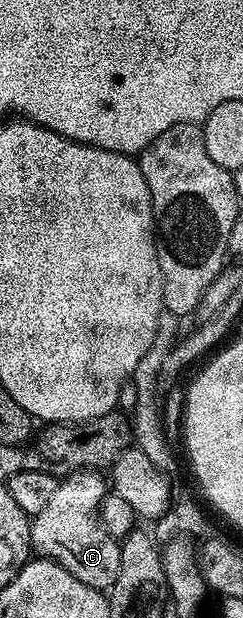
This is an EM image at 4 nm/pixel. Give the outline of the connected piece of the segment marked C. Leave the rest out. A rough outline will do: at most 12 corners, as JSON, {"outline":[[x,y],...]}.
{"outline":[[75,471],[33,514],[30,543],[80,583],[109,590],[121,544],[98,507],[98,471]]}

